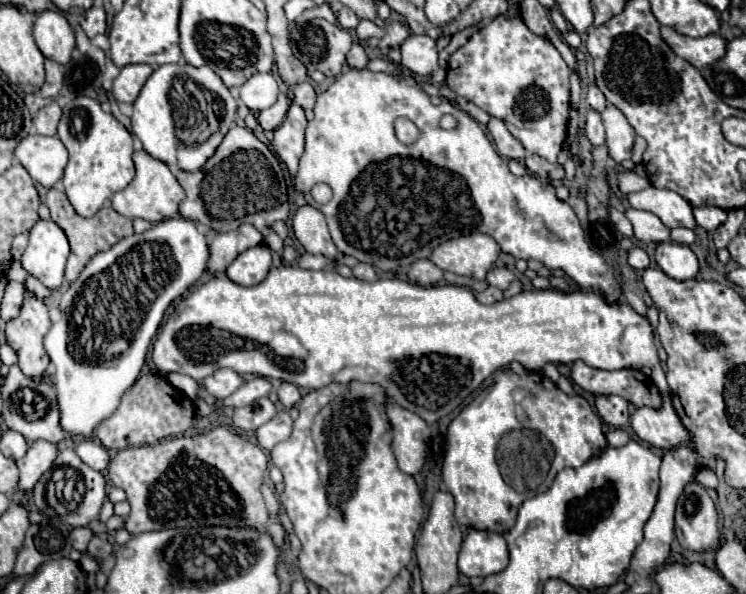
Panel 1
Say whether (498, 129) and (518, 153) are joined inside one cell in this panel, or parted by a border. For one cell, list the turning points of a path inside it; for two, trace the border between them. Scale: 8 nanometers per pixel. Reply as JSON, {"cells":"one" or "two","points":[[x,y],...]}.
{"cells":"one","points":[[511,142]]}

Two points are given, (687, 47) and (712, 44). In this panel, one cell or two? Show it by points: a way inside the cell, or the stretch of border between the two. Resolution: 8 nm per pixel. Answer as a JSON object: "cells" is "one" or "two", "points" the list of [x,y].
{"cells":"one","points":[[700,44]]}

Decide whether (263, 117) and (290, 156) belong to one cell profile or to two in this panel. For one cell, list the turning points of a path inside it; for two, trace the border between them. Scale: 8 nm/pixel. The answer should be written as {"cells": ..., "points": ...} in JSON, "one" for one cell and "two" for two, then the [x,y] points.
{"cells":"two","points":[[271,133],[286,119],[291,100]]}

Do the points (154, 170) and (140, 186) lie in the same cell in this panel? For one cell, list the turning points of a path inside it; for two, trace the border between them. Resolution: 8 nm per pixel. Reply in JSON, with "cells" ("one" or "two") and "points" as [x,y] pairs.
{"cells":"one","points":[[145,177]]}

